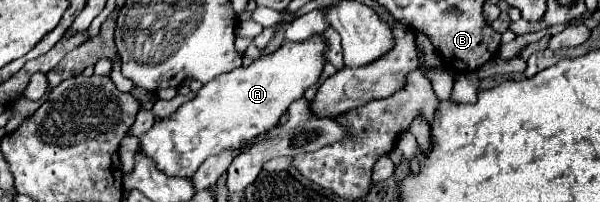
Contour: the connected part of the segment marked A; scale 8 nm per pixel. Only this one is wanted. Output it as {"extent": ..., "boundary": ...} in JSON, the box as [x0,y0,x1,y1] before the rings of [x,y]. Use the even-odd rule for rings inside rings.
{"extent":[141,33,327,177],"boundary":[[[315,33],[301,43],[285,41],[275,53],[255,59],[251,65],[237,67],[203,85],[197,95],[183,103],[173,115],[157,121],[143,137],[141,149],[167,175],[193,177],[197,167],[211,155],[225,149],[239,151],[249,141],[265,135],[285,115],[291,101],[315,85],[327,61],[323,61],[323,35]]]}

